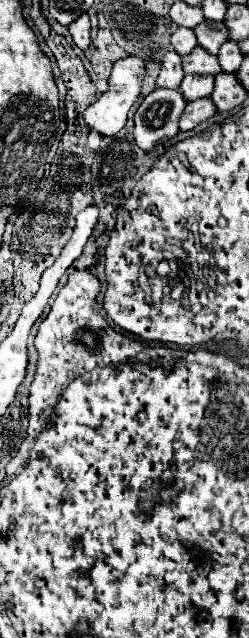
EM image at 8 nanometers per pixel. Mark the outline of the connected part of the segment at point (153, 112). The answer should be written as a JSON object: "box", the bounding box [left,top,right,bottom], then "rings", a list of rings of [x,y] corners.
{"box":[134,87,186,151],"rings":[[[158,87],[138,107],[134,115],[134,139],[140,149],[150,151],[158,141],[172,139],[178,133],[178,119],[186,107],[186,99],[178,89]]]}

